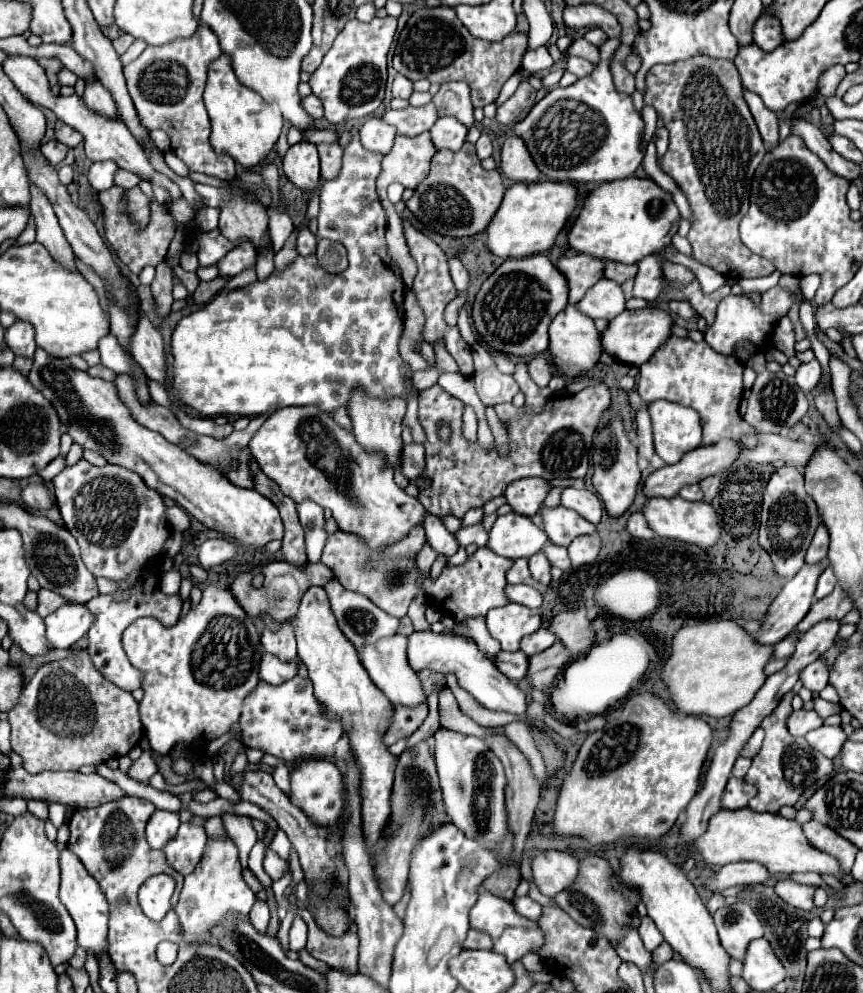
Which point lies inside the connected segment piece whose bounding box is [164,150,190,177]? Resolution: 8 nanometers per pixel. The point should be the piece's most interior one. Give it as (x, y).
(174, 163)

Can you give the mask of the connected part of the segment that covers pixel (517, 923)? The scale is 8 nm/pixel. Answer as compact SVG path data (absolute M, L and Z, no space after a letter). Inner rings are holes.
M480 889L478 903L470 911L470 927L478 929L478 931L486 931L494 941L494 951L502 953L508 959L508 963L520 961L524 955L536 953L544 945L544 935L542 935L542 929L538 927L536 921L518 915L512 901L496 897L484 889Z

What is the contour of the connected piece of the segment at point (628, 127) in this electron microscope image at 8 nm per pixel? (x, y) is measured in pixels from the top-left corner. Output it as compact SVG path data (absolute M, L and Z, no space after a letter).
M609 38L601 47L600 54L602 54L602 61L596 65L596 69L588 75L588 77L582 77L582 79L578 79L574 85L570 85L570 87L566 87L566 89L562 89L562 87L556 87L556 89L552 89L542 101L538 101L532 109L530 109L530 113L522 119L522 121L518 121L514 127L512 127L512 131L514 131L514 135L518 135L524 143L526 143L526 149L530 151L530 155L532 155L532 159L534 159L534 163L536 163L536 167L540 169L540 173L544 175L544 177L548 177L550 181L570 181L570 183L588 183L588 181L592 181L592 183L602 183L602 181L616 181L616 179L624 179L624 177L632 177L634 175L634 171L640 167L640 163L642 163L642 131L644 131L644 121L642 121L642 117L640 117L640 113L634 109L634 105L632 105L632 99L628 97L628 95L622 95L622 93L618 93L616 89L614 89L614 83L612 83L612 75L610 71L610 61L611 55L614 54L615 50L621 44L619 39Z

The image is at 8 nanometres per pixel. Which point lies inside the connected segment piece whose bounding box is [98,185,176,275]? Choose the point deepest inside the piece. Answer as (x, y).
(136, 249)

